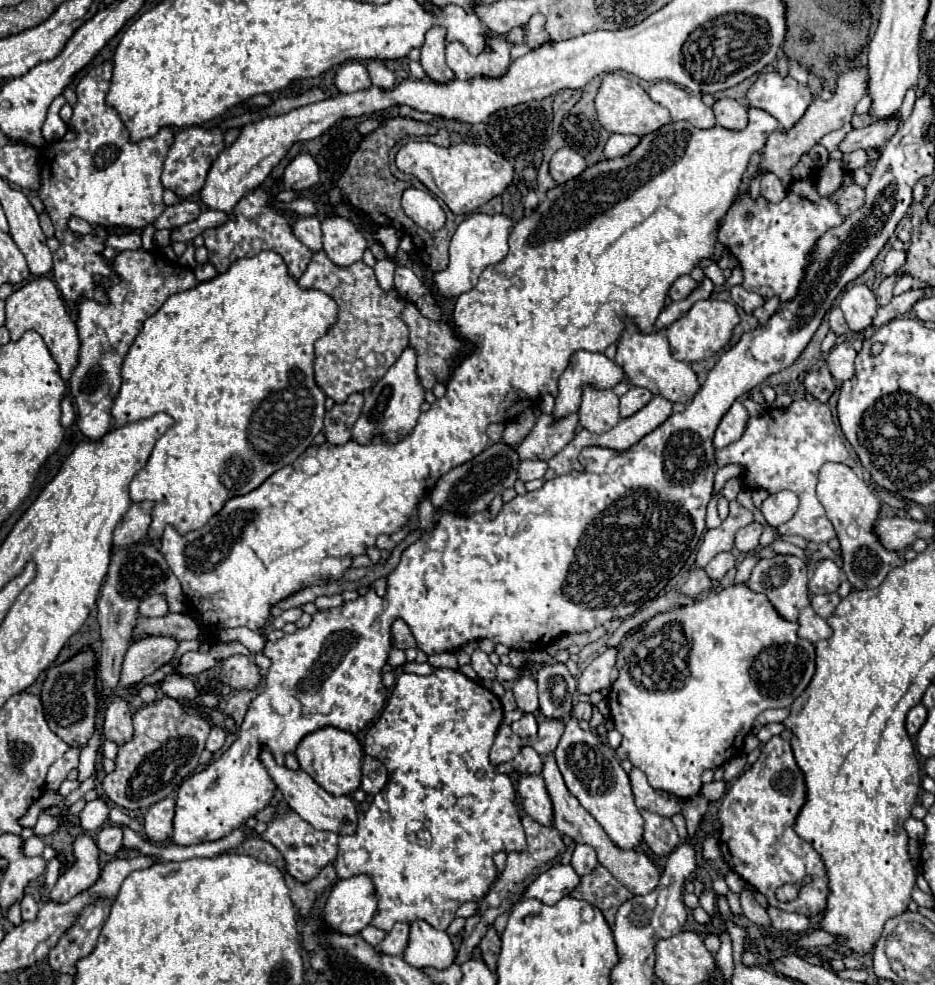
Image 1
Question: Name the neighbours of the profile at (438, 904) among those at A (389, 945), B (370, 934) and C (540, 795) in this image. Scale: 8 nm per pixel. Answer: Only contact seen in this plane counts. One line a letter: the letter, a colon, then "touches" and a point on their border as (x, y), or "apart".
A: touches (398, 922)
B: touches (379, 927)
C: touches (514, 786)

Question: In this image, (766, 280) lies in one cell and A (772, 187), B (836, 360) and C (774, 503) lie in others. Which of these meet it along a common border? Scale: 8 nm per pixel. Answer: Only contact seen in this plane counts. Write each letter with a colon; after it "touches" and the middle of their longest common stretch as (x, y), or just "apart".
A: touches (772, 202)
B: apart
C: apart

